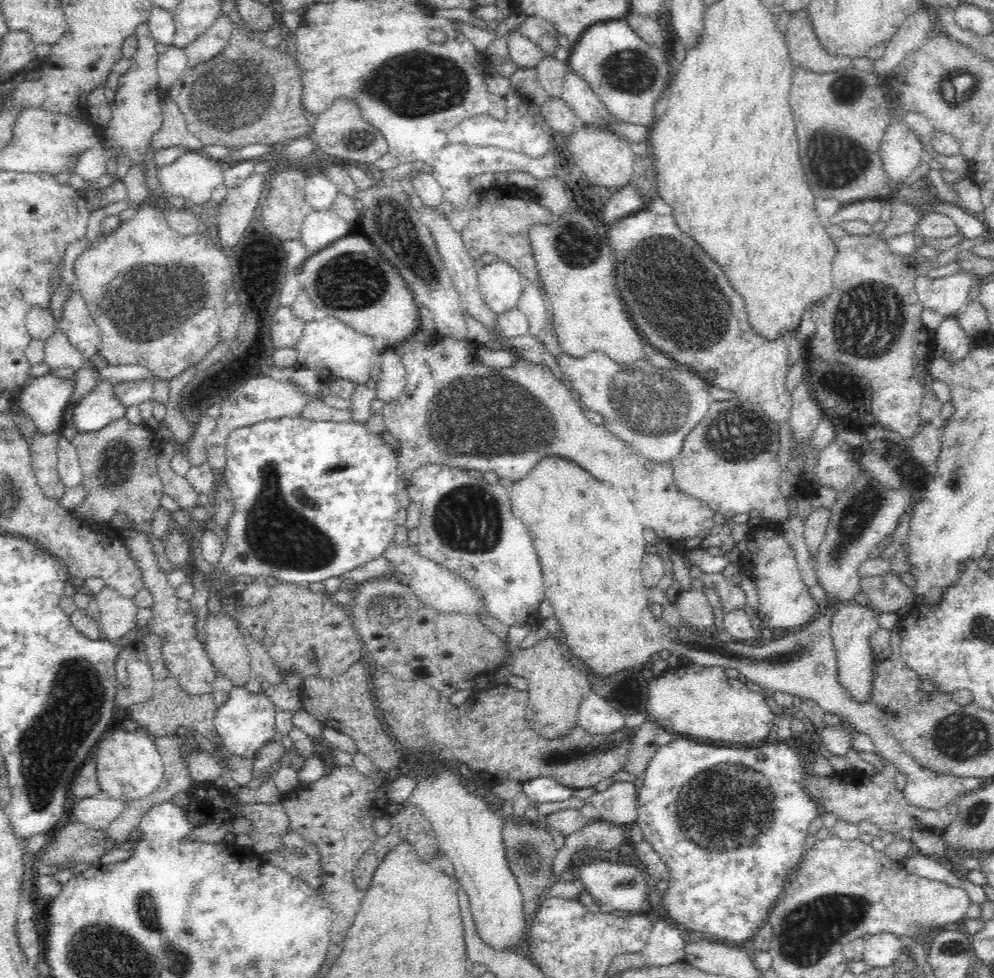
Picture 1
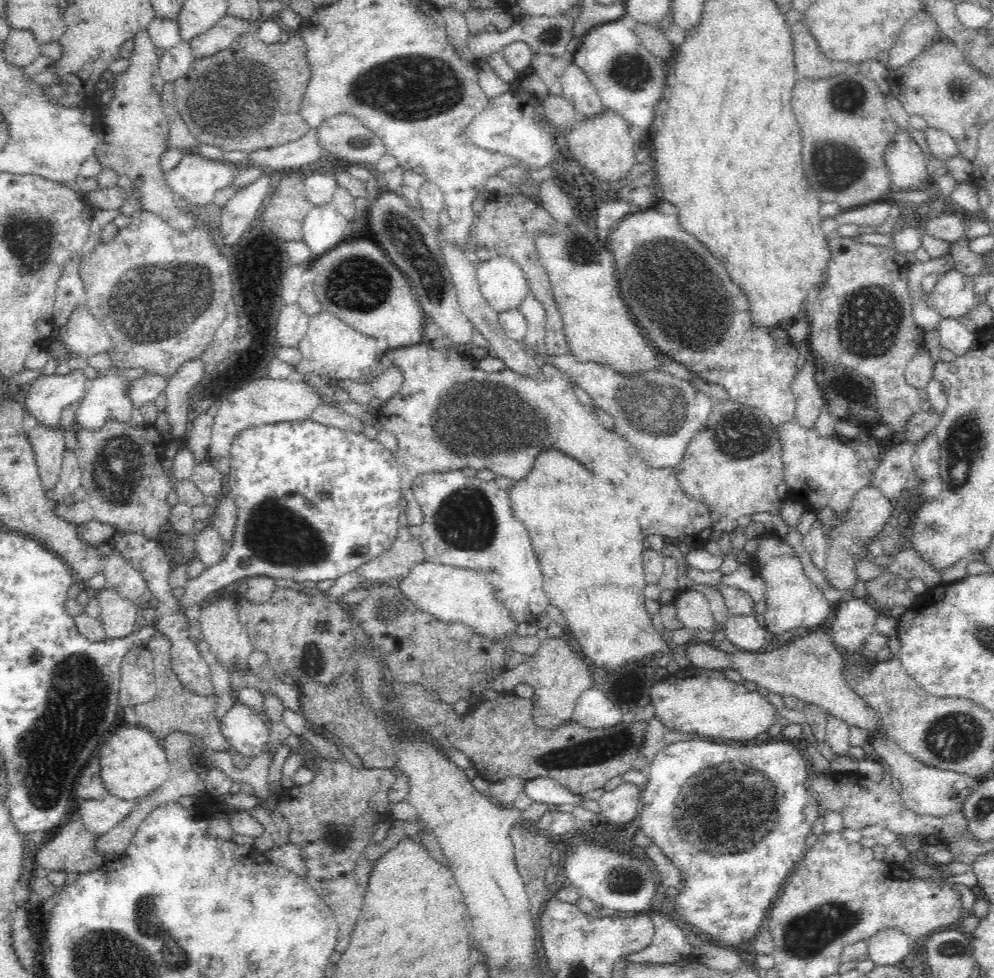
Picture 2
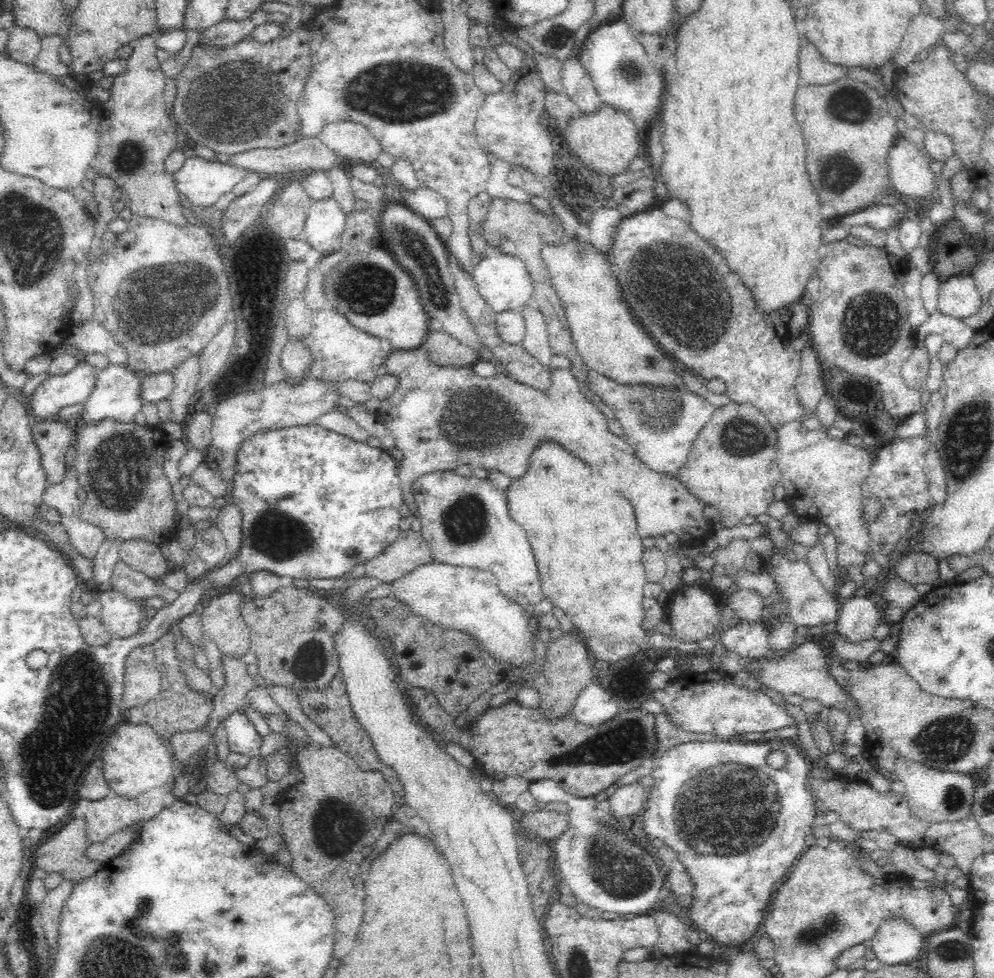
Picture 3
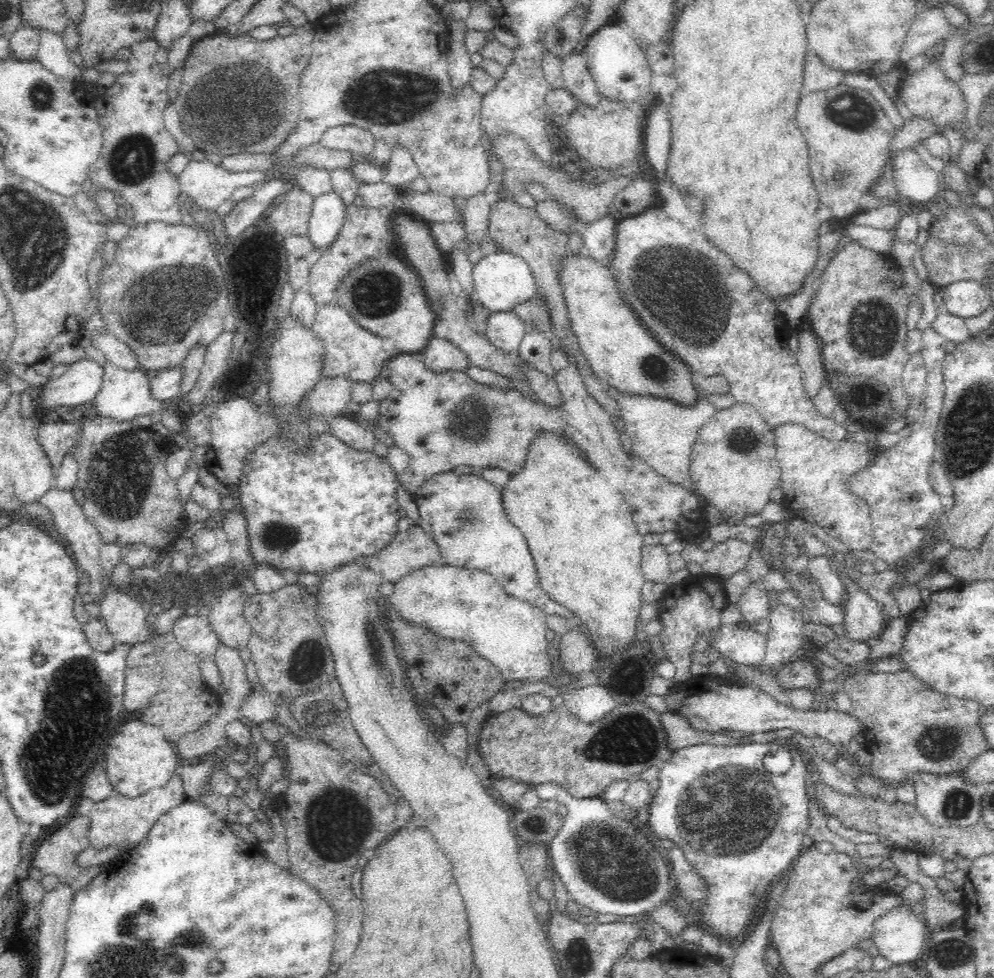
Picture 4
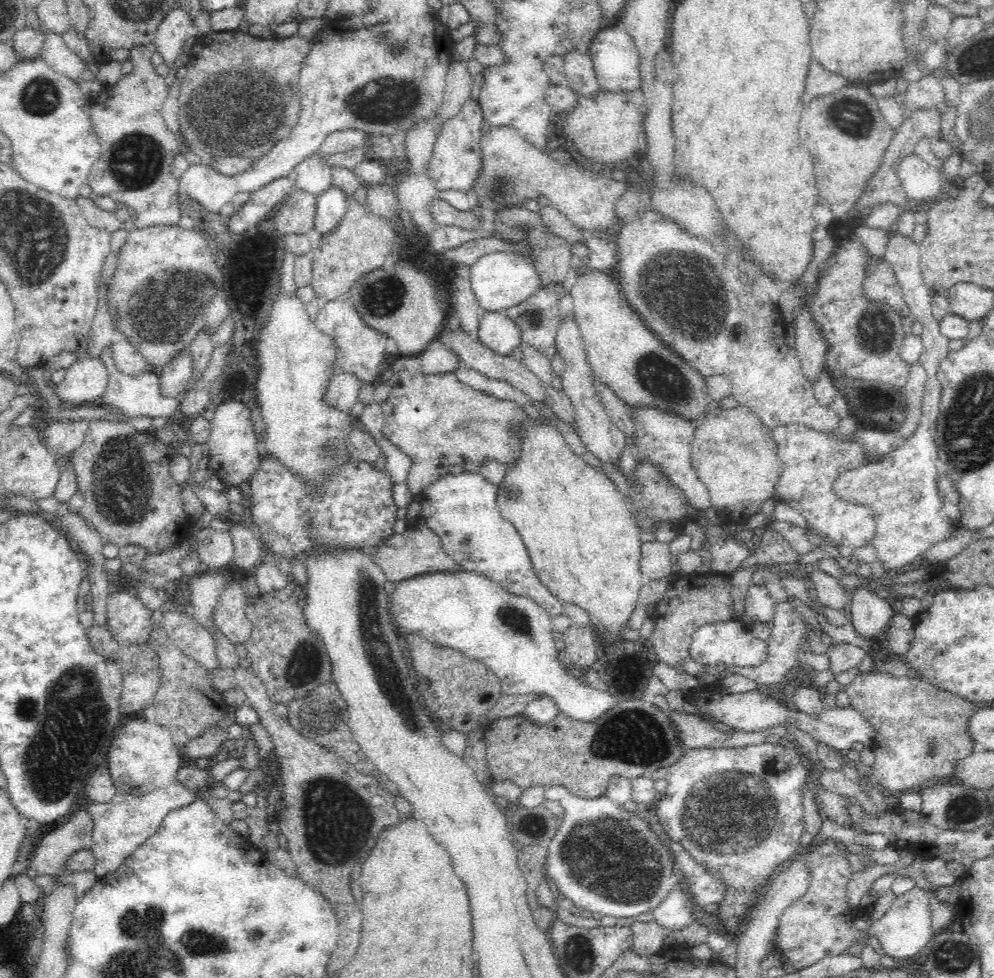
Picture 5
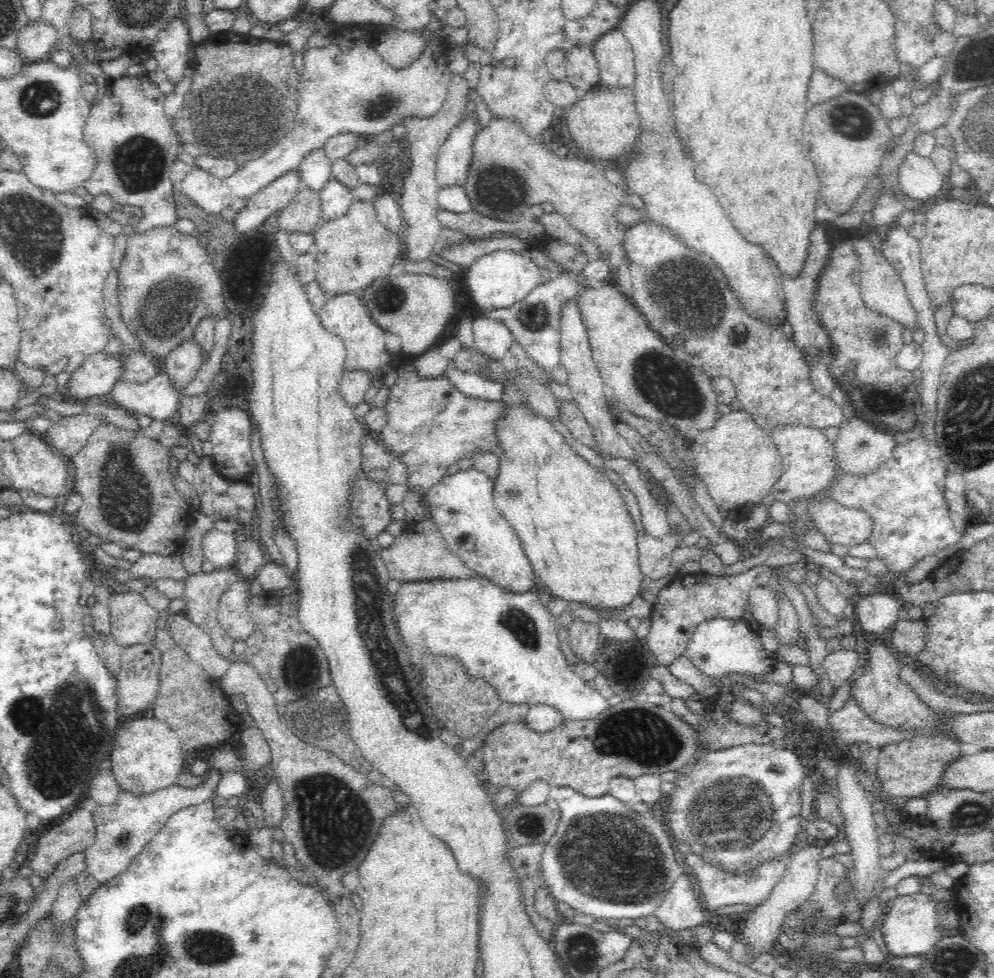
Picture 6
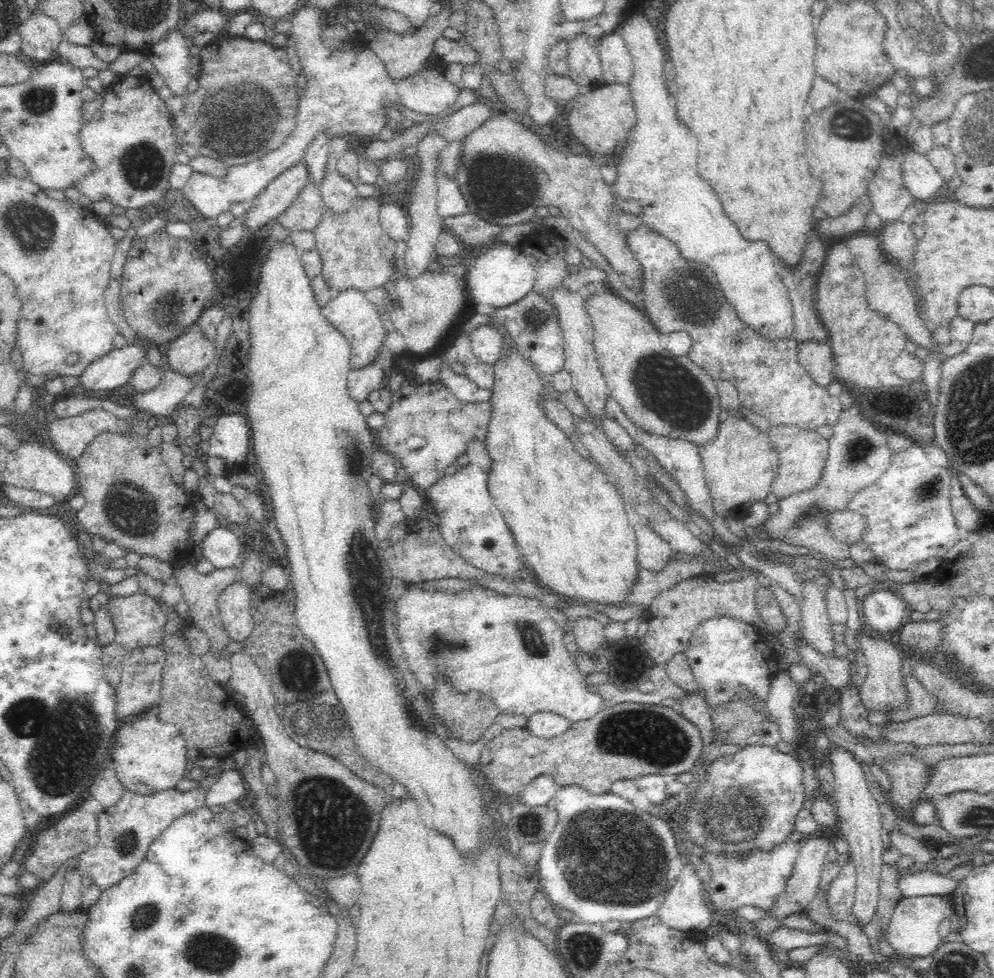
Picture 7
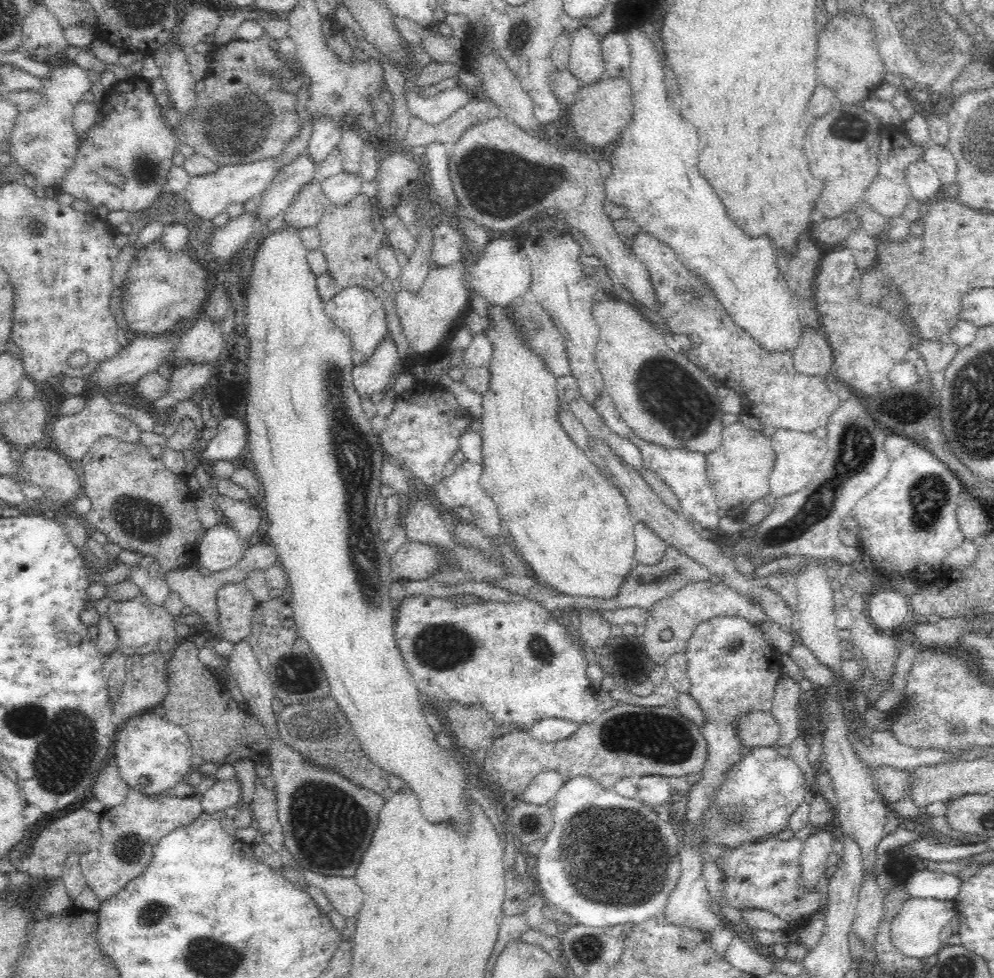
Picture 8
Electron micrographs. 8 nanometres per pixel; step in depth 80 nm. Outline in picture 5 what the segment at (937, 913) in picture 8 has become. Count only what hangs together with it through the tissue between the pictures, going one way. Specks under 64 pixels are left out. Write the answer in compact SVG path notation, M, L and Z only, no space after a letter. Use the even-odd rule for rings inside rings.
M916 888L904 892L895 898L890 908L868 929L870 935L878 938L886 955L896 960L913 960L919 957L920 952L930 944L937 931L932 929L930 917L930 896L928 891Z

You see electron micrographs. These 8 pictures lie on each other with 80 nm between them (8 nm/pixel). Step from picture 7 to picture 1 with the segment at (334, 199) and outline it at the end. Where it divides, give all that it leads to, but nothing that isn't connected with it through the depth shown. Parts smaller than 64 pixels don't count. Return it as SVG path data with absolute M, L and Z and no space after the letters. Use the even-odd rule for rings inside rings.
M332 208L323 211L312 211L303 220L302 242L308 254L316 254L338 238L348 234L350 224Z

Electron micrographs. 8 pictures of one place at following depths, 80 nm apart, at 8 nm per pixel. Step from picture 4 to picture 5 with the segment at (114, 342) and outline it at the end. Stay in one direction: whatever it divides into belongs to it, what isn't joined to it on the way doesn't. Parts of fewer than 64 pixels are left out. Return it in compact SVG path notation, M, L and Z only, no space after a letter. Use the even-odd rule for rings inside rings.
M130 341L111 342L115 368L126 376L138 376L138 374L152 373L154 368L146 361L144 355Z

